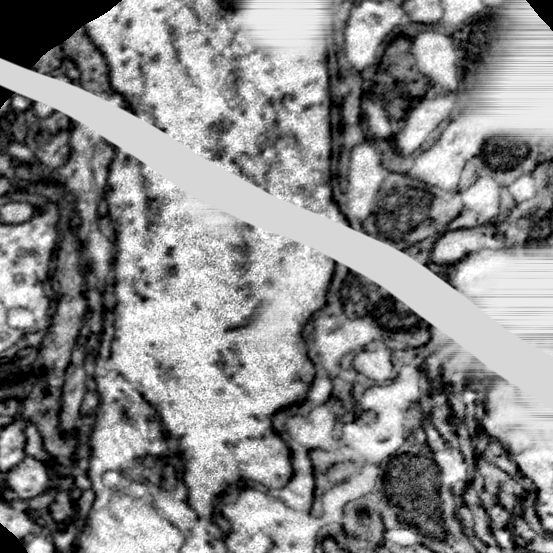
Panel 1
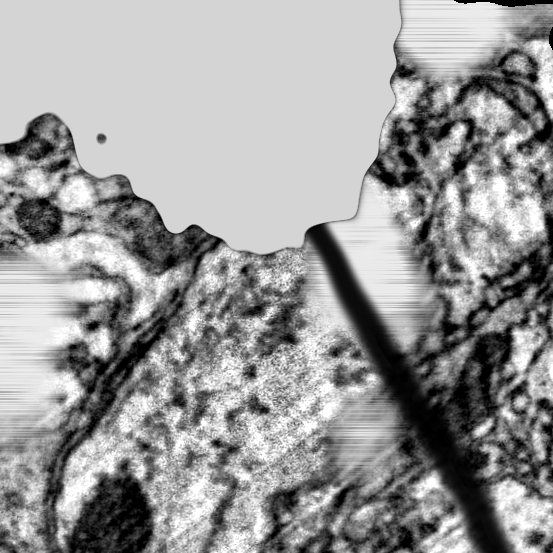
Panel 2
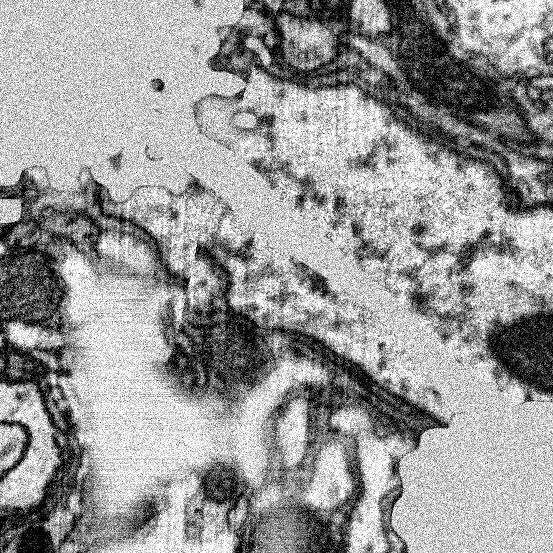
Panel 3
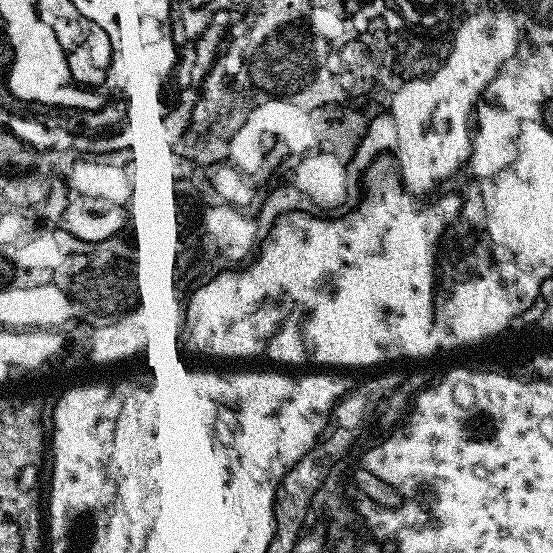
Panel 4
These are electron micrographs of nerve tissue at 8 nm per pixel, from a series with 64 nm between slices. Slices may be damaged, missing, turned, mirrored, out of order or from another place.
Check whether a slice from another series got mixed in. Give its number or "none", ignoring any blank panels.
none

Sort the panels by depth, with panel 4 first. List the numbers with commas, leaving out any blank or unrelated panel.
4, 1, 2, 3

